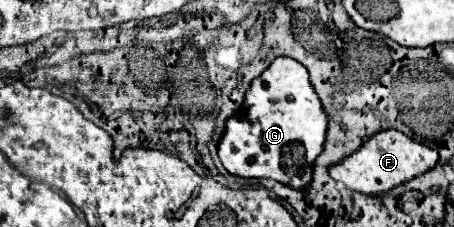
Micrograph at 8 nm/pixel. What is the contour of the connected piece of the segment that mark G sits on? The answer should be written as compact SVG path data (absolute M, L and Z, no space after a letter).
M276 57L270 63L270 67L258 79L252 81L242 109L228 119L226 133L218 143L218 155L222 165L236 177L276 179L278 183L304 191L312 181L312 165L324 149L326 129L328 129L328 115L320 103L318 93L310 83L306 67L292 57Z

